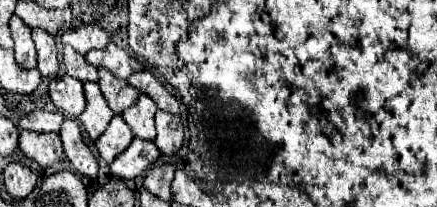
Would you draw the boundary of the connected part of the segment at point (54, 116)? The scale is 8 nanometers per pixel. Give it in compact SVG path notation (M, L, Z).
M35 110L19 120L19 128L33 130L33 132L59 132L65 116L61 112L49 110Z

